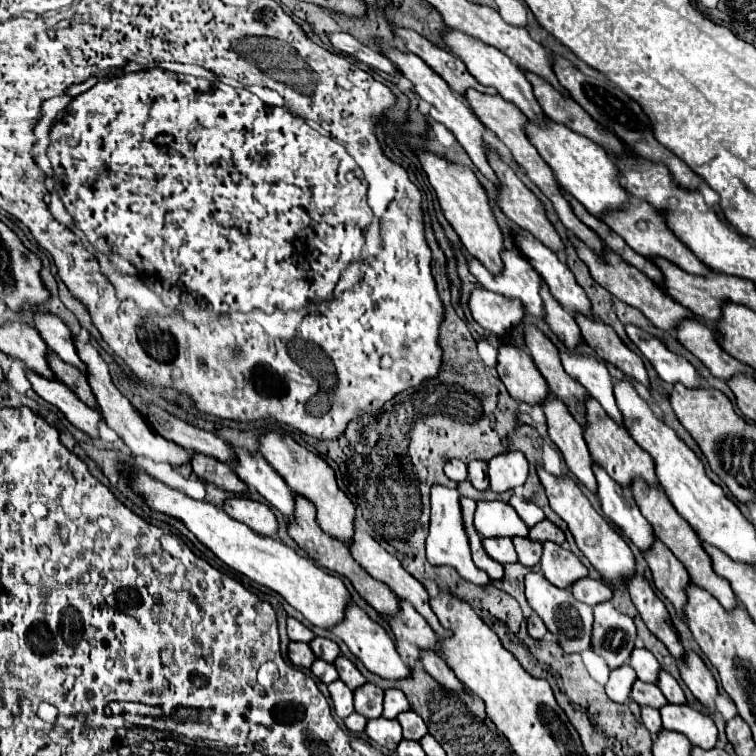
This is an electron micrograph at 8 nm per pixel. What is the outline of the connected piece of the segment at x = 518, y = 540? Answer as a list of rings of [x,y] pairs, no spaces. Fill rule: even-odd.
[[[514,537],[514,547],[516,547],[516,553],[518,553],[518,559],[524,567],[536,567],[540,563],[540,557],[542,557],[542,545],[540,543],[534,543],[526,537]]]

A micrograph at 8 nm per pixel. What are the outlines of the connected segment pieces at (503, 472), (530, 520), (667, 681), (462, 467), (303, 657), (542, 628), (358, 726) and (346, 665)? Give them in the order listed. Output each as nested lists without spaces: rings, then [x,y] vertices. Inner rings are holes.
[[[510,451],[494,457],[490,463],[490,489],[494,493],[504,493],[522,487],[528,477],[528,463],[522,453]]]
[[[512,495],[510,505],[516,509],[516,513],[520,515],[520,519],[522,519],[528,527],[532,527],[532,525],[536,525],[536,523],[540,523],[540,521],[544,519],[544,511],[542,511],[538,505],[534,505],[532,501],[526,501],[524,497]]]
[[[666,671],[660,673],[658,687],[660,687],[660,691],[666,695],[666,699],[668,699],[670,703],[674,703],[674,705],[684,705],[684,703],[686,703],[684,691],[680,689],[680,685],[676,683],[676,679],[674,679],[670,673],[666,673]]]
[[[458,459],[448,461],[448,463],[446,463],[446,467],[444,467],[444,473],[446,473],[446,477],[448,477],[448,479],[452,479],[452,481],[456,481],[456,483],[460,483],[460,481],[466,481],[466,479],[468,479],[466,463],[462,463],[462,461],[458,461]]]
[[[290,643],[288,647],[288,657],[292,661],[292,665],[296,667],[306,667],[310,669],[310,665],[314,663],[316,655],[312,653],[312,649],[306,643]]]
[[[532,613],[532,617],[528,619],[528,633],[534,637],[534,639],[542,639],[546,635],[546,625],[540,621],[540,617],[536,613]]]
[[[352,713],[350,717],[346,717],[346,719],[344,719],[344,725],[346,725],[352,733],[360,733],[360,731],[364,731],[366,723],[368,723],[368,719],[366,719],[366,717],[362,717],[360,713]]]
[[[338,657],[336,661],[334,661],[334,665],[336,665],[336,669],[338,669],[338,673],[340,673],[340,679],[354,691],[354,689],[358,689],[358,687],[362,687],[362,683],[366,683],[366,679],[364,679],[364,675],[354,667],[354,663],[352,661],[348,661],[346,657]]]

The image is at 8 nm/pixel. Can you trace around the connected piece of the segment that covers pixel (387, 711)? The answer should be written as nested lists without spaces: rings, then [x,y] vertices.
[[[388,689],[384,695],[384,713],[382,717],[386,719],[396,719],[402,711],[408,711],[410,703],[406,701],[406,695],[398,689]]]

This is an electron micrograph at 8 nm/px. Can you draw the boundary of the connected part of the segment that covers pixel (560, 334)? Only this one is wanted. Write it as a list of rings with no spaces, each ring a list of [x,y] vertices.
[[[542,283],[542,301],[544,301],[546,323],[548,323],[550,331],[572,351],[580,341],[580,329],[574,321],[574,315],[566,313],[562,309],[562,305],[550,295],[550,291],[544,283]]]

